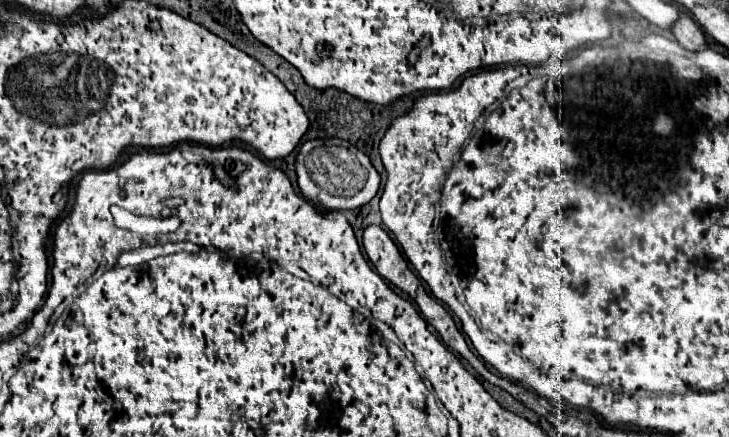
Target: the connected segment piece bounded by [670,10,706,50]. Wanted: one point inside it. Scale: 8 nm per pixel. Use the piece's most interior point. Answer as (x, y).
(687, 33)

